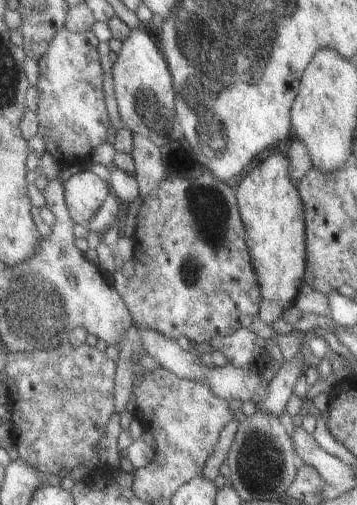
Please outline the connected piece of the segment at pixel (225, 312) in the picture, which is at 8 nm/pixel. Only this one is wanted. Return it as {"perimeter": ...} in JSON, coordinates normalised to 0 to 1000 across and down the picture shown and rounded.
{"perimeter":[[[577,341],[577,345],[566,345],[566,349],[535,354],[496,352],[487,345],[471,345],[448,362],[437,388],[398,396],[398,404],[381,424],[381,436],[384,446],[375,465],[370,467],[375,475],[370,515],[381,525],[381,535],[373,547],[359,554],[339,552],[331,547],[322,560],[322,568],[333,574],[336,586],[345,586],[353,610],[359,610],[370,624],[370,642],[392,651],[417,651],[420,655],[445,657],[465,665],[465,669],[479,669],[482,673],[518,665],[535,679],[588,679],[591,673],[611,663],[639,665],[647,657],[669,650],[692,650],[706,634],[723,628],[720,614],[734,594],[725,584],[720,550],[711,543],[711,527],[703,523],[700,497],[692,491],[689,463],[681,459],[681,442],[669,428],[658,376],[650,372],[647,362],[619,358],[608,349],[599,349],[594,341]]]}

